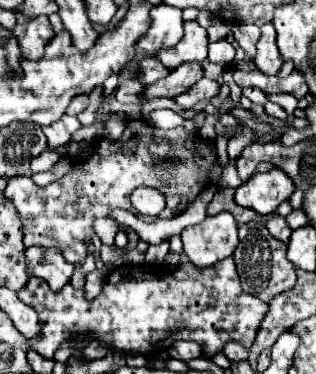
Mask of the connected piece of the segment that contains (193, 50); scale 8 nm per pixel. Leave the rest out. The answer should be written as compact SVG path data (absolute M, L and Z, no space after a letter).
M185 21L185 35L173 47L163 47L155 57L169 69L179 67L187 61L205 61L207 59L207 31L197 21Z

